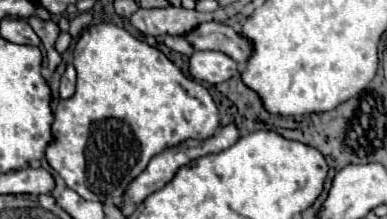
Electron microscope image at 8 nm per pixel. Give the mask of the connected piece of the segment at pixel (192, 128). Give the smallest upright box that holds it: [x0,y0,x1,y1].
[46,23,220,203]

